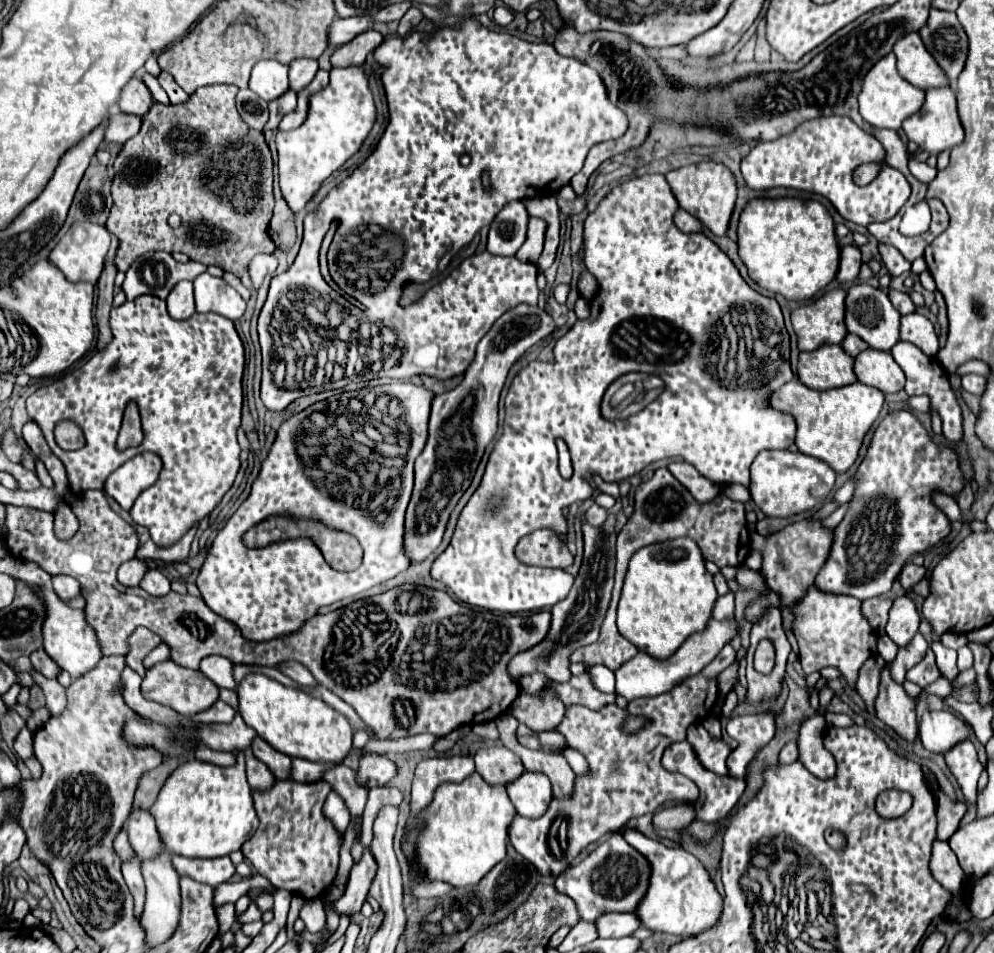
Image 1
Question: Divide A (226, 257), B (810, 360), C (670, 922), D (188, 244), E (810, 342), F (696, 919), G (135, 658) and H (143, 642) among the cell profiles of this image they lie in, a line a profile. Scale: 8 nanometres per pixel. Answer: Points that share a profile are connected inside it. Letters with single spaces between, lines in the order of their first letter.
A D
B
C F
E
G H

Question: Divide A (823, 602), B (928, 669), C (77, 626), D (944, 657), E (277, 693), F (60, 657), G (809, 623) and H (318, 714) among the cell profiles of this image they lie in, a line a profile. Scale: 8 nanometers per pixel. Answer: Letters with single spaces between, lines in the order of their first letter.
A G
B
C F
D
E H

